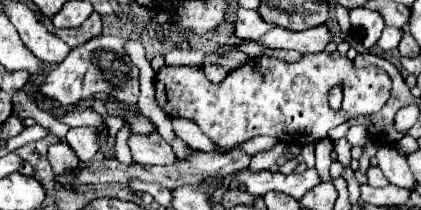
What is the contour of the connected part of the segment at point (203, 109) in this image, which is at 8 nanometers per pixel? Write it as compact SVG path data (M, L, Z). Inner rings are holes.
M318 52L318 54L306 54L298 62L286 62L280 58L268 58L268 56L258 56L242 64L240 68L228 72L228 76L220 82L214 84L206 78L204 70L198 66L162 66L156 76L154 76L154 88L156 88L156 102L160 110L168 118L188 118L196 122L202 132L214 140L216 146L220 148L234 148L240 142L246 142L254 136L272 136L284 144L314 144L322 138L328 136L332 128L336 128L342 122L350 120L350 114L376 114L386 100L390 98L390 78L384 70L374 66L374 98L356 98L352 94L352 80L356 74L362 70L354 70L354 64L342 56L340 52ZM334 86L342 86L344 90L344 106L340 110L330 108L328 104L328 92Z

